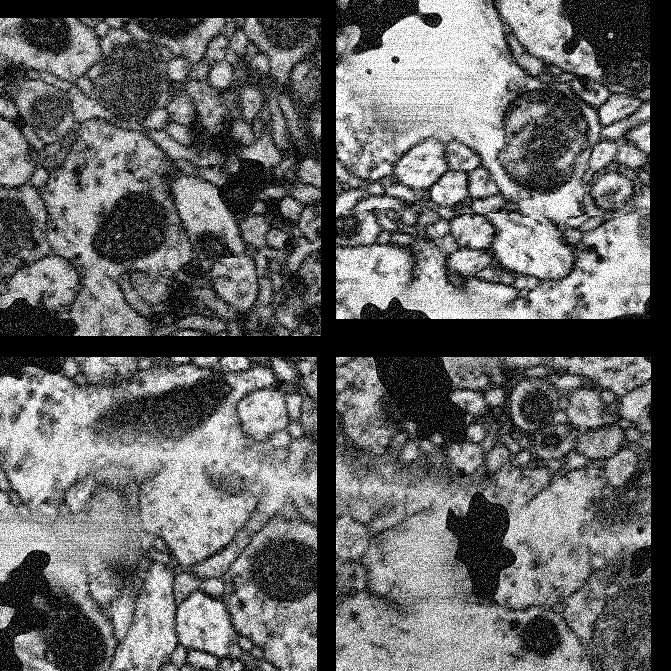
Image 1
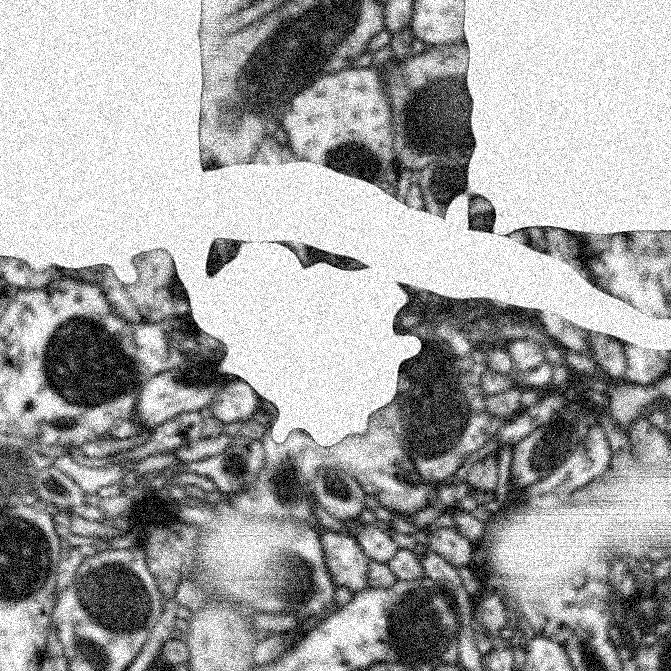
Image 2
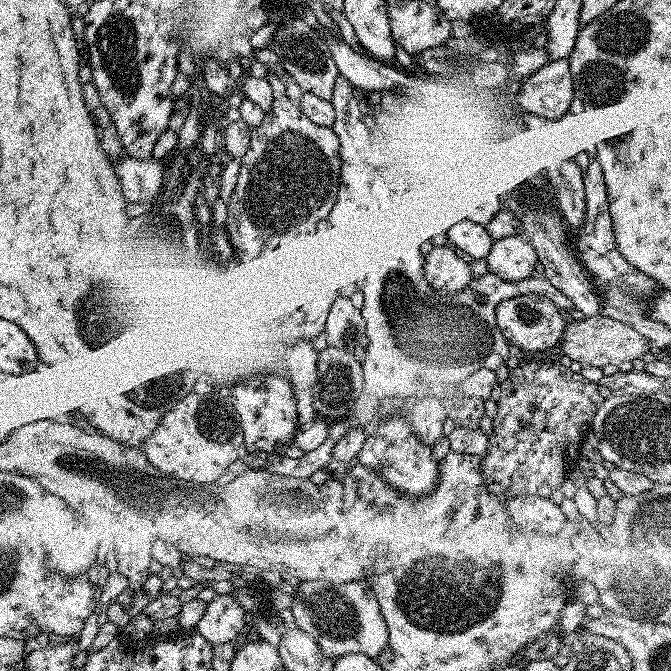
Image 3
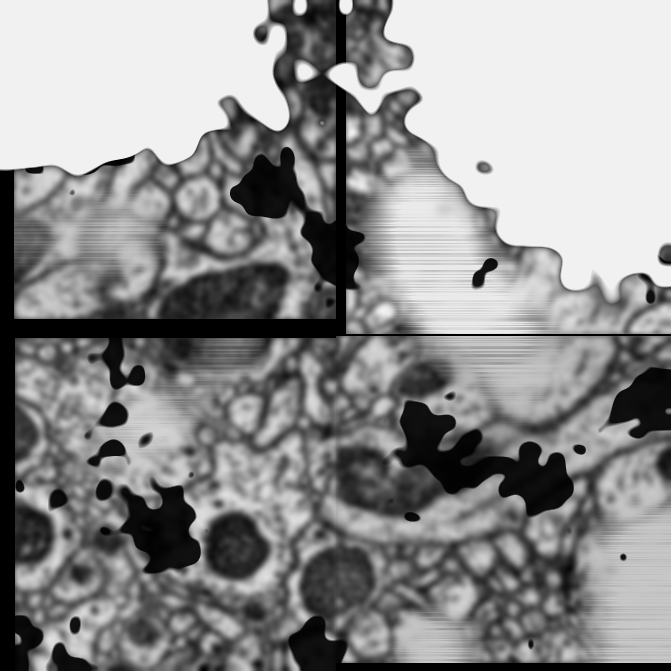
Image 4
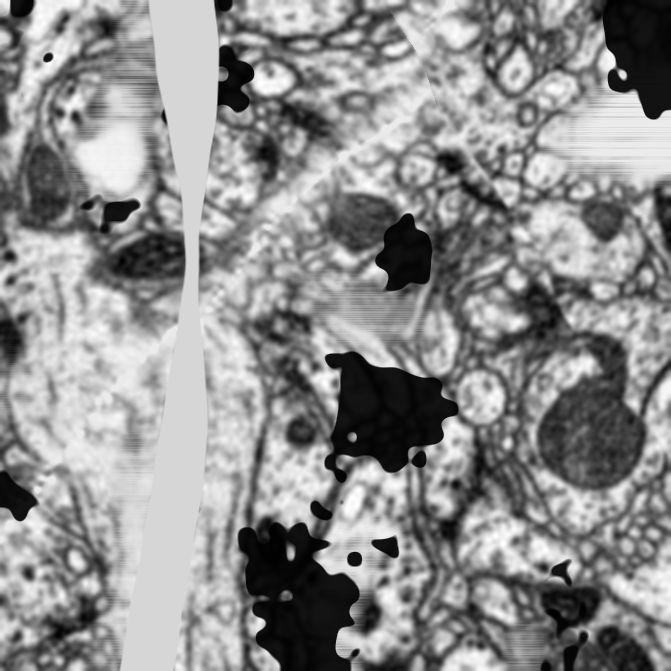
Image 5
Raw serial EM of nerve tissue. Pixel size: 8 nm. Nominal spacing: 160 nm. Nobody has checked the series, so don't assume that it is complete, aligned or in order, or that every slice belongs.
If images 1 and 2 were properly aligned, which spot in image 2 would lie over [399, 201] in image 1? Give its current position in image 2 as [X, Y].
[328, 500]

